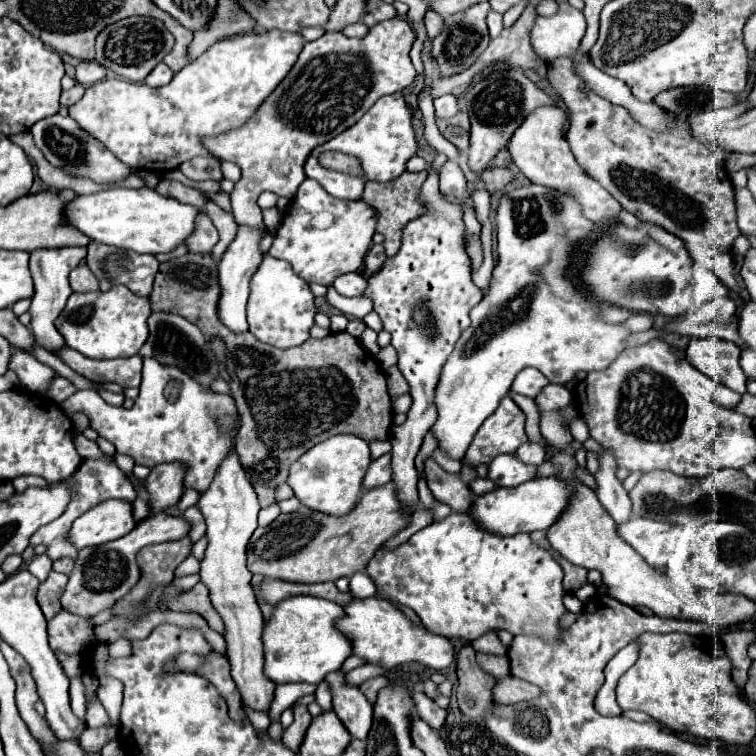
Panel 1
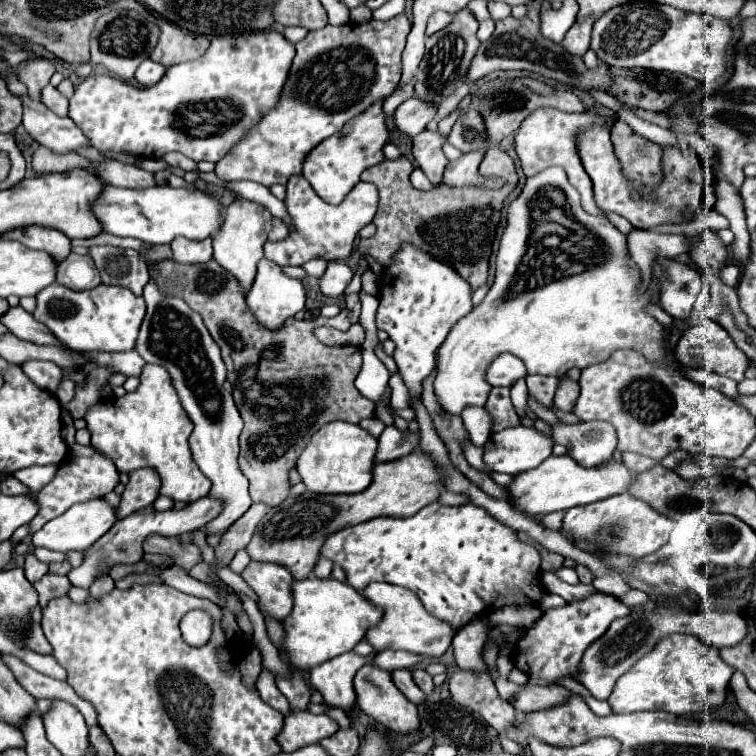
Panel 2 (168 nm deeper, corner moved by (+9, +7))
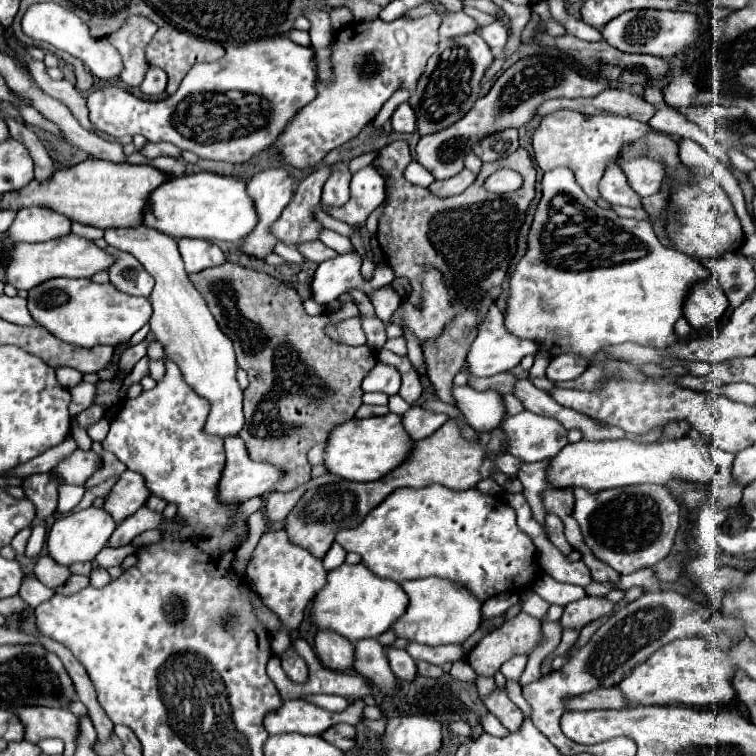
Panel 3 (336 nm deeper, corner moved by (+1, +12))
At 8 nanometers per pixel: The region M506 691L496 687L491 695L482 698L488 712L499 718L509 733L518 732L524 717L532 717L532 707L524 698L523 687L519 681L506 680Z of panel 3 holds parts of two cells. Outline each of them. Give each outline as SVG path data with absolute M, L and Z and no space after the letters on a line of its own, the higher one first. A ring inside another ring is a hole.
M506 680L506 693L509 696L509 699L521 710L524 714L524 717L532 717L532 707L524 698L523 687L520 686L519 681Z
M496 687L491 695L482 699L488 712L492 712L496 718L499 718L509 733L519 731L524 722L524 714L509 699L506 691Z

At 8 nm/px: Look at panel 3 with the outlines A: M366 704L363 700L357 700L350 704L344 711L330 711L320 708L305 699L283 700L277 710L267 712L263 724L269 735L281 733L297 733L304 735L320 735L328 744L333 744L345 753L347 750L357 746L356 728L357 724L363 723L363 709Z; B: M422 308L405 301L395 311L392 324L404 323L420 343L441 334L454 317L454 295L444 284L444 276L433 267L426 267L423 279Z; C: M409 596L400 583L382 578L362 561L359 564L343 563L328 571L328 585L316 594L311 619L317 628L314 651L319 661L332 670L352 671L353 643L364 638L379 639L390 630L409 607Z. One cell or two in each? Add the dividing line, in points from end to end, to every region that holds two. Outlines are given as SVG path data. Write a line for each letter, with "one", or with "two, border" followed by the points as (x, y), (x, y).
A: two, border (354, 727), (350, 723), (341, 722), (328, 727), (320, 735)
B: one
C: two, border (317, 629), (328, 628), (334, 630), (352, 643)

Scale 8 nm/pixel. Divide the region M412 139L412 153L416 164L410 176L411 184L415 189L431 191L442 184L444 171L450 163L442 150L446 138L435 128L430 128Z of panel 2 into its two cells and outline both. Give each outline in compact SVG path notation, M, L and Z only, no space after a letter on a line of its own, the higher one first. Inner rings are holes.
M430 128L412 137L412 139L412 153L416 162L415 165L423 170L423 173L434 187L440 186L444 171L450 163L442 150L446 138L442 137L435 128Z
M414 166L414 171L411 173L411 184L415 189L420 189L421 191L431 191L434 186L429 182L428 177L425 176L423 170L418 166Z

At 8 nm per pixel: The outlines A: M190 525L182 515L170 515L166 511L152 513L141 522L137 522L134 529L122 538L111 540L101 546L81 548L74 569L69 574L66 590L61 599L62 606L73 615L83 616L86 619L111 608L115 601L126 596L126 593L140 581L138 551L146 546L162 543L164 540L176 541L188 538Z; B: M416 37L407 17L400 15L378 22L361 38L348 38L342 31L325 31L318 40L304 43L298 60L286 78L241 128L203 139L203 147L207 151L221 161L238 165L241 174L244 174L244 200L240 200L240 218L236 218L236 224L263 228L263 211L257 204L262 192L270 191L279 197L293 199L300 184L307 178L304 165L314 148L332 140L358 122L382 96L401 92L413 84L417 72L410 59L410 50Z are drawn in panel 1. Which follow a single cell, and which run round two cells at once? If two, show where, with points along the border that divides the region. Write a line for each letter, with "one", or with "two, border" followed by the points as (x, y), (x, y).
A: one
B: one

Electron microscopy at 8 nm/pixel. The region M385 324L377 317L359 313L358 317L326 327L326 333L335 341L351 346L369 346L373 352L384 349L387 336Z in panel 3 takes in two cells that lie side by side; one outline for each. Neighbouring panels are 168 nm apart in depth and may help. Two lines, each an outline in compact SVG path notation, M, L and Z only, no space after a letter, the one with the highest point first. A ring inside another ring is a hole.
M359 313L358 317L361 319L361 325L367 337L366 346L369 346L373 352L384 349L385 341L387 341L384 322L377 317L365 316L363 313Z
M359 317L347 319L339 324L326 327L326 333L335 341L342 341L351 346L367 345L367 337L361 325Z

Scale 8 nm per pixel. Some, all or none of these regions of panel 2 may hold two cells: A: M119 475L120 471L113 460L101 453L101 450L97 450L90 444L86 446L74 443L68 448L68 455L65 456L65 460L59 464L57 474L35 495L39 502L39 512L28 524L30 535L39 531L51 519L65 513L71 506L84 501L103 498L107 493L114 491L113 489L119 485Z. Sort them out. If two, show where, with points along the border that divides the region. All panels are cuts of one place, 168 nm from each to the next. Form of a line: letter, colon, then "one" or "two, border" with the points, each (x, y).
A: one

